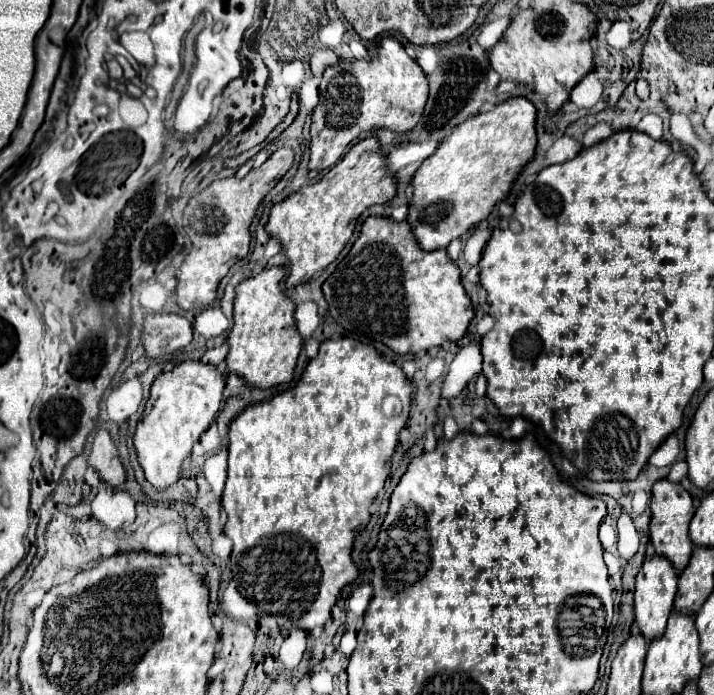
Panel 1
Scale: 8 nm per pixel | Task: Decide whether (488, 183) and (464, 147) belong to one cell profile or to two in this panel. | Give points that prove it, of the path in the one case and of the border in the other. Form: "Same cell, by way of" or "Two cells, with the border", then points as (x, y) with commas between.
Same cell, by way of (466, 170)

